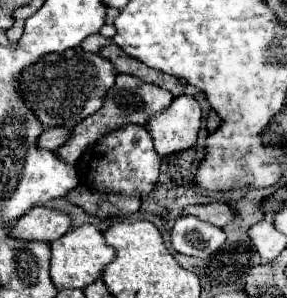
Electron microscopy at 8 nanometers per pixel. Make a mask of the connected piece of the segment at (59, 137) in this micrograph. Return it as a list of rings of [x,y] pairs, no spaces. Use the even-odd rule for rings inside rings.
[[[51,127],[45,131],[45,135],[41,137],[41,145],[45,145],[47,149],[53,149],[57,151],[71,135],[71,129],[65,129],[65,127]]]

